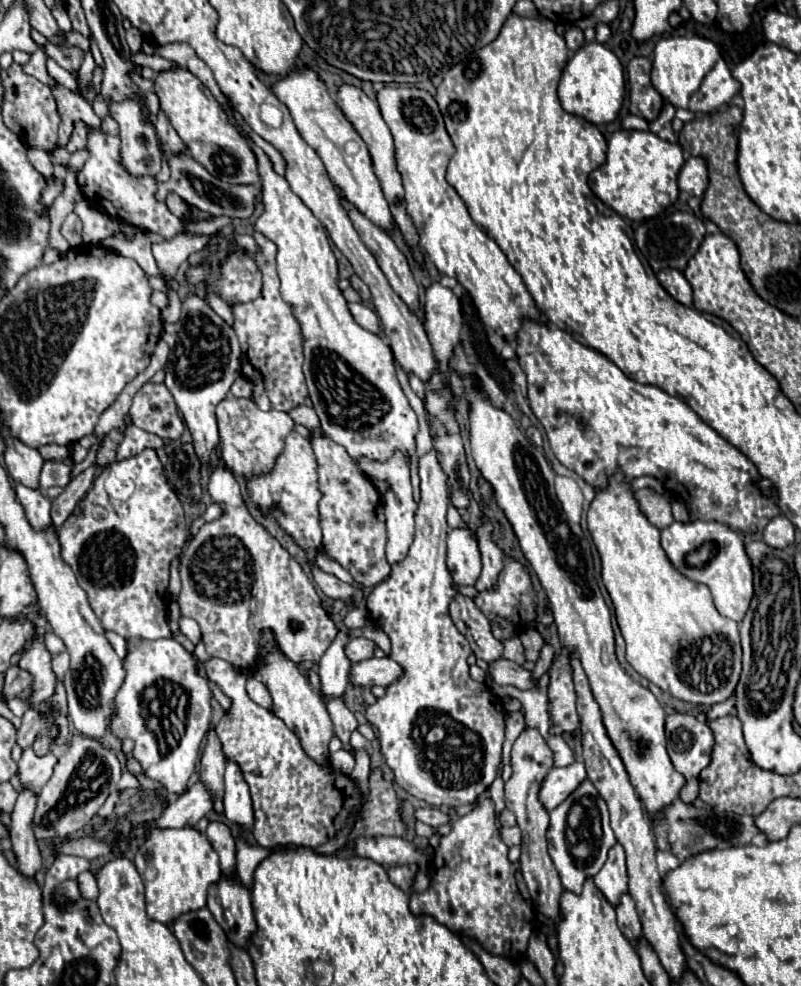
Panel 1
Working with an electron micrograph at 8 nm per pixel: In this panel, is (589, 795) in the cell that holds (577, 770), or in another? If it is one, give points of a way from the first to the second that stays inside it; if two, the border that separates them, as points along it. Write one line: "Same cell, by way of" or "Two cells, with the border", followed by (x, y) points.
Two cells, with the border (550, 813), (559, 804), (562, 804), (569, 797), (569, 794), (574, 792), (577, 786), (586, 778)

